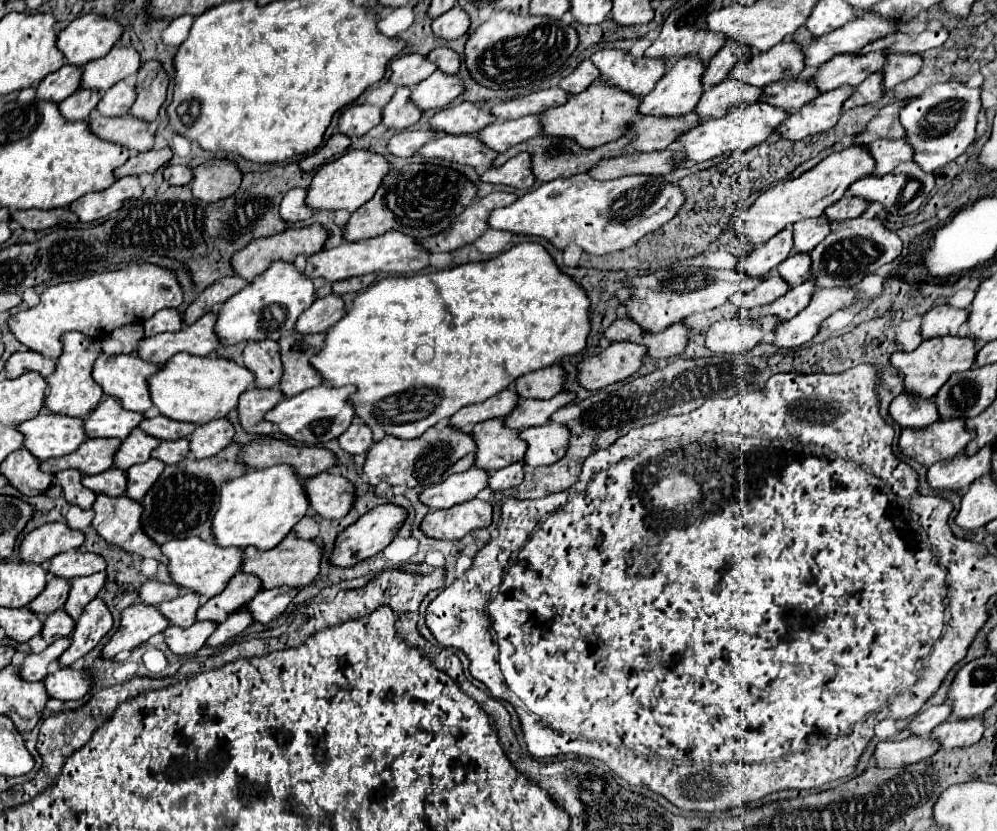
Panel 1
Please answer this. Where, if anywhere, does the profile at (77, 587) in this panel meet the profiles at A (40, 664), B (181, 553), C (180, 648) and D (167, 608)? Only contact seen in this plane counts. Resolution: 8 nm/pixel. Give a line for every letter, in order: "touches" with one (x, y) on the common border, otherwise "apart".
A: apart
B: apart
C: apart
D: apart

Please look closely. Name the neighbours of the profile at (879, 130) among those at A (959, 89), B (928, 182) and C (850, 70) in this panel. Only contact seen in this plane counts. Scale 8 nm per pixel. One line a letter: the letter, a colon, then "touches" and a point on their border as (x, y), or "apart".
A: touches (899, 119)
B: apart
C: apart

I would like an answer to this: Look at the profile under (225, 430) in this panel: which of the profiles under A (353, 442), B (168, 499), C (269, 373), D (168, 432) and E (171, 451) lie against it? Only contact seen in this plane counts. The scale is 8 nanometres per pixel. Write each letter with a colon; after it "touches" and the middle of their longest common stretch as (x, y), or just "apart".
A: apart
B: touches (212, 455)
C: apart
D: touches (192, 431)
E: touches (189, 446)

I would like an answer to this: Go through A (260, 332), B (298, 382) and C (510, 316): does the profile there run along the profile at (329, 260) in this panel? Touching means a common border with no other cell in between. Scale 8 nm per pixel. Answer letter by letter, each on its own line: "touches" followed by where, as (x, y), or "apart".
A: touches (306, 276)
B: apart
C: touches (408, 274)

